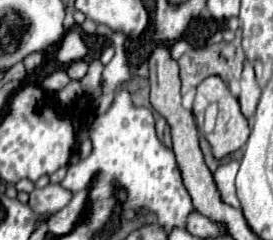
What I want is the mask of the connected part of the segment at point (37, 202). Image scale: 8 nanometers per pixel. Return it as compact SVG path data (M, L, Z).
M47 185L43 189L33 189L33 193L29 195L29 207L37 213L37 215L51 215L59 209L63 209L69 201L71 201L71 193L67 189L63 189L61 185Z

